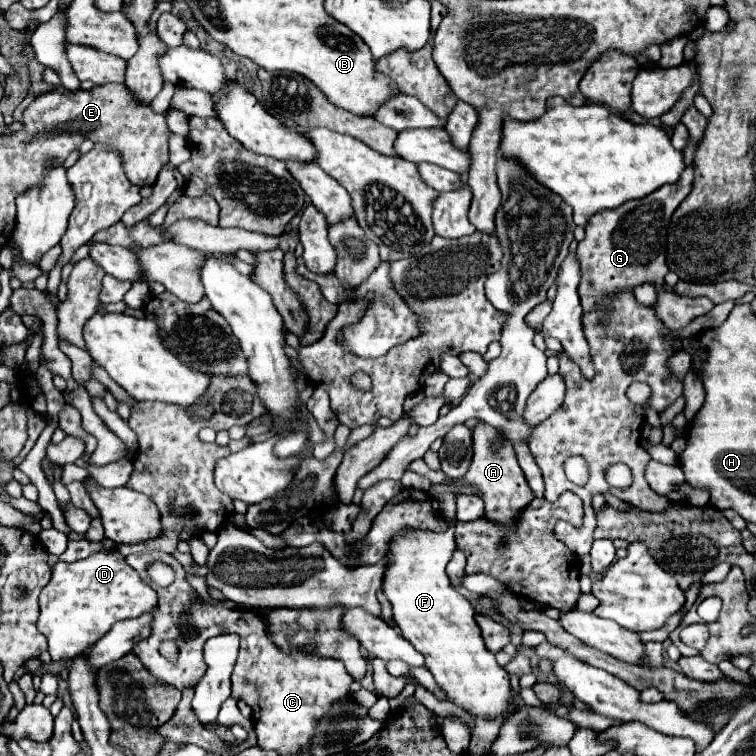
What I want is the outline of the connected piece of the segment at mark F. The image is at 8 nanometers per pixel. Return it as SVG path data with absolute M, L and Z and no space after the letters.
M454 526L440 534L430 530L404 530L388 542L382 592L392 604L394 622L402 636L424 654L426 668L434 674L438 686L446 690L448 700L472 716L506 716L516 708L516 704L510 704L508 672L484 648L472 604L452 588L446 576L446 564L454 550Z

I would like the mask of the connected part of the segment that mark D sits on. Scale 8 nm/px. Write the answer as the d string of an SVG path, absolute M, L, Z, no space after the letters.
M100 550L74 564L56 564L50 582L40 594L38 630L48 638L52 660L68 660L96 644L112 624L150 612L156 600L156 592L140 580L118 550Z

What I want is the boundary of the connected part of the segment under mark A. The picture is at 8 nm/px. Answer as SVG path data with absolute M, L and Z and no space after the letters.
M478 422L472 430L472 438L474 438L474 458L472 464L466 472L466 476L452 480L452 484L436 484L430 488L430 496L438 498L440 492L452 492L456 494L458 488L462 486L474 486L478 488L478 496L484 500L484 508L486 508L486 516L494 522L502 522L502 524L512 524L514 518L518 516L518 512L522 508L528 506L528 502L534 498L520 466L516 460L516 452L512 448L512 444L508 444L508 440L500 440L500 448L492 450L492 444L496 442L496 438L500 438L498 430L492 428L490 424Z

